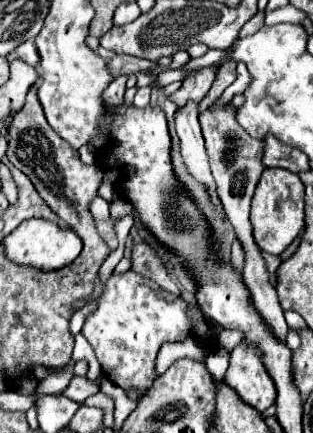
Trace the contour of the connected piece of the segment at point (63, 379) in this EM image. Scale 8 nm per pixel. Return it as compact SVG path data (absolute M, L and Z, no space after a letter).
M70 361L60 373L50 375L48 379L40 381L40 383L38 383L38 391L40 391L40 393L50 393L50 395L62 393L62 391L66 389L66 385L70 383L70 379L72 379L72 365L74 365L74 361Z

